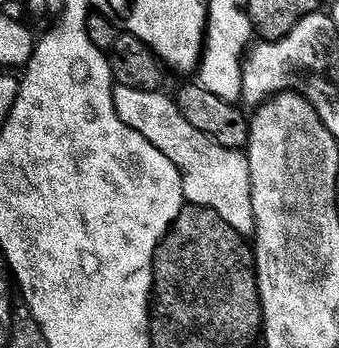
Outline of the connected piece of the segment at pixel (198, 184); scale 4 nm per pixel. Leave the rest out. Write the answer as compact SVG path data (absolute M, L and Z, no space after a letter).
M123 84L114 85L114 105L116 110L128 118L132 130L140 130L156 150L173 162L182 179L182 198L187 204L208 206L232 226L243 238L254 231L252 198L250 197L250 171L245 155L239 149L220 146L208 138L184 114L180 114L173 95L165 96L165 91L136 90Z

